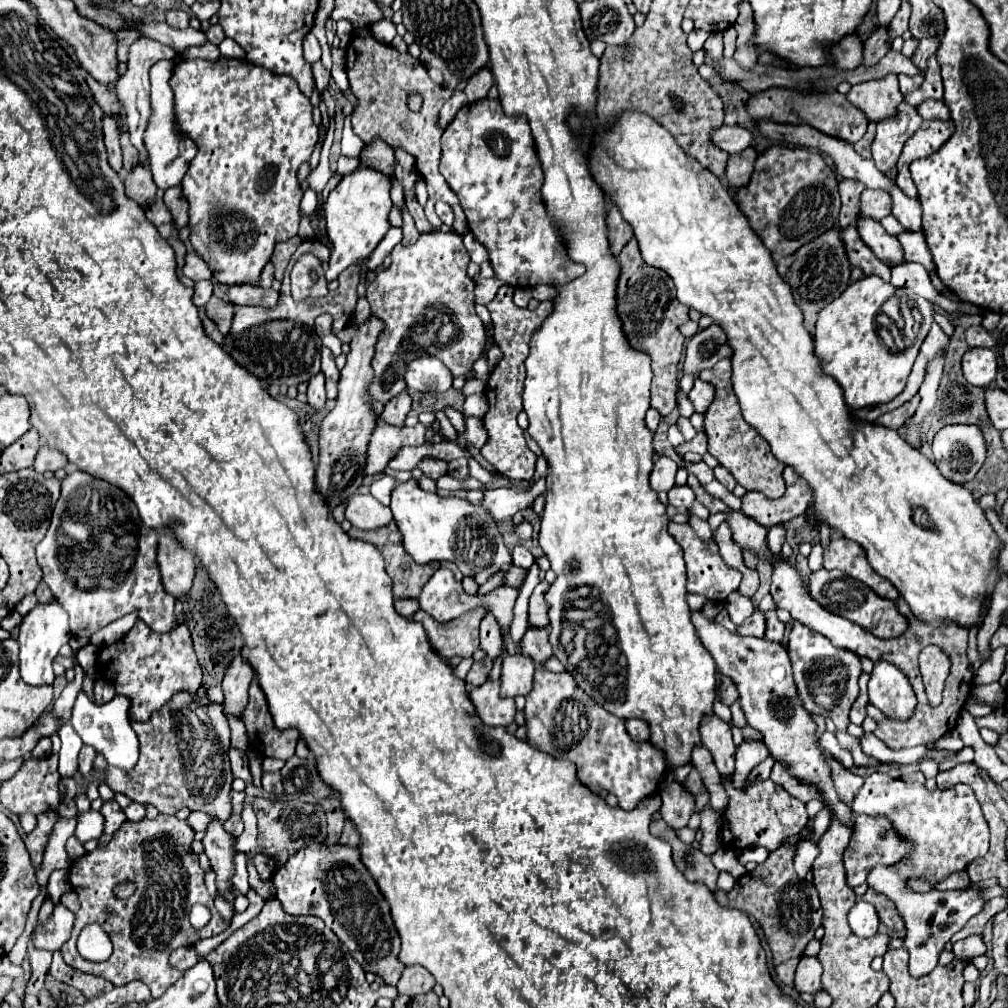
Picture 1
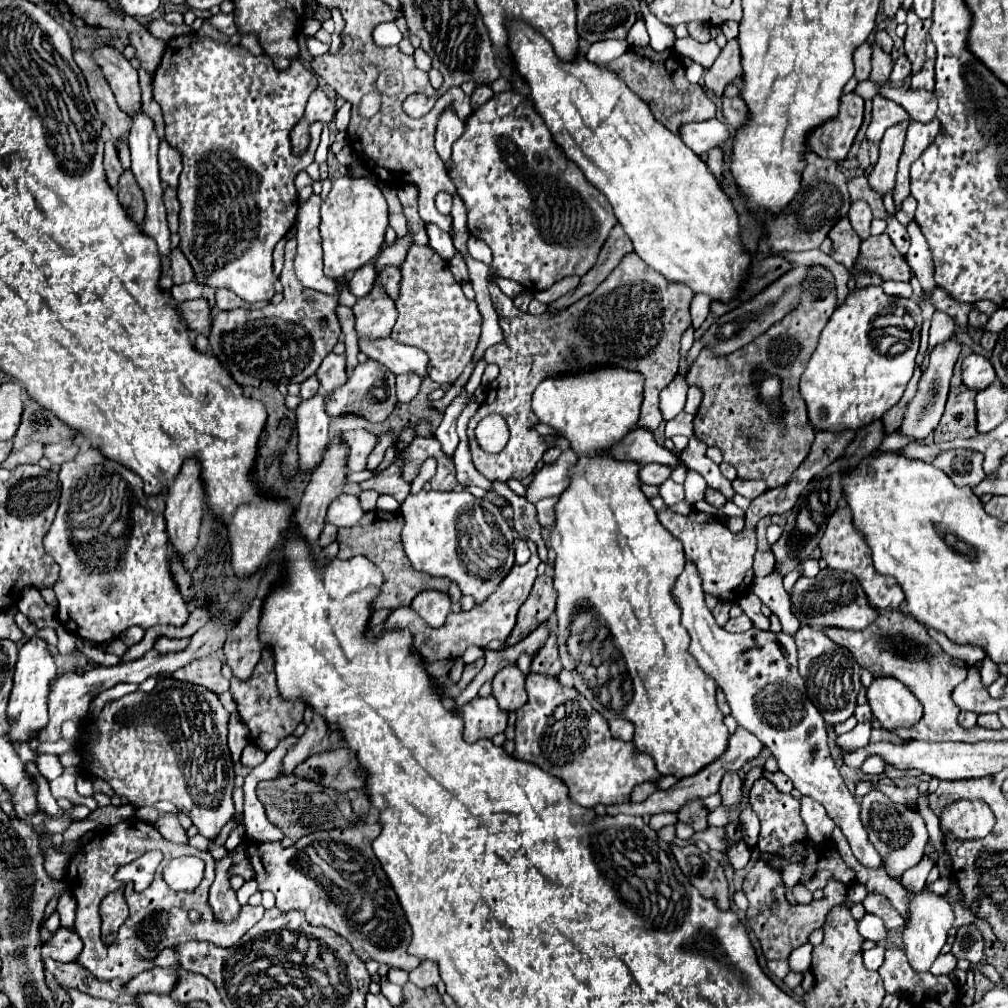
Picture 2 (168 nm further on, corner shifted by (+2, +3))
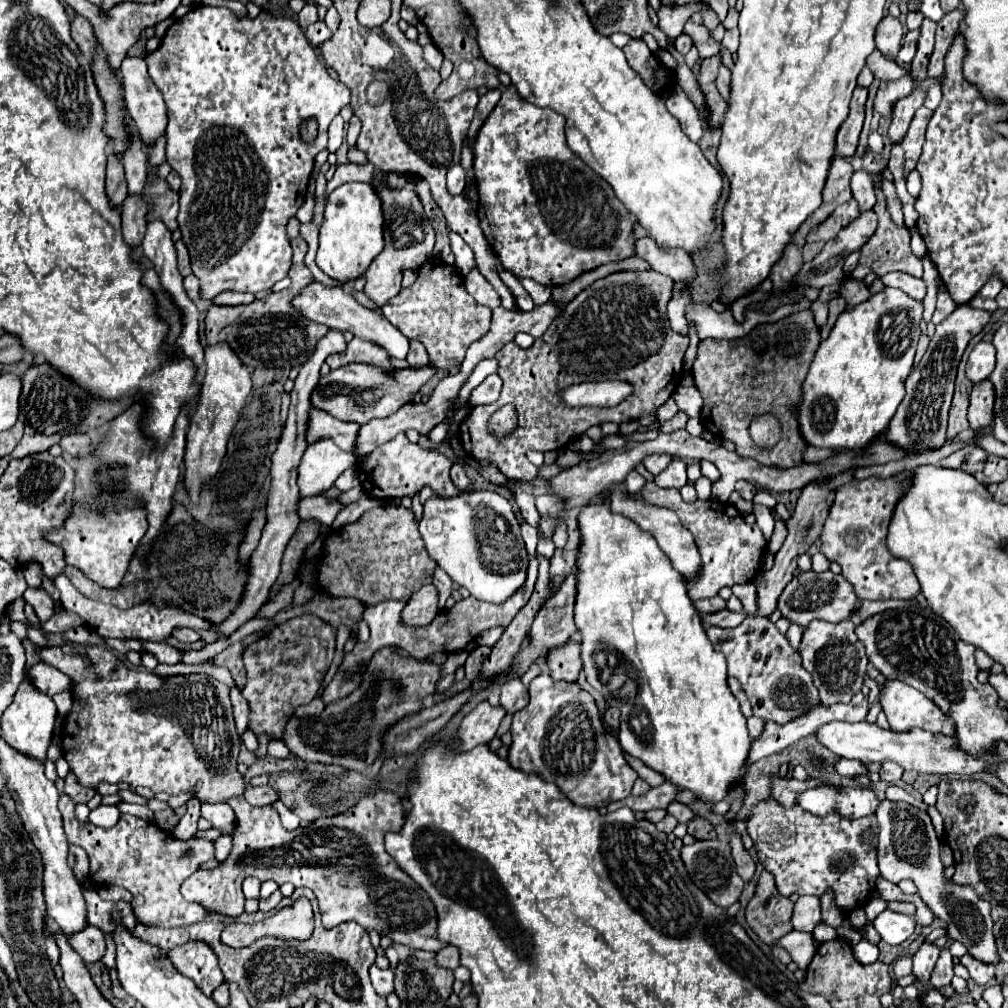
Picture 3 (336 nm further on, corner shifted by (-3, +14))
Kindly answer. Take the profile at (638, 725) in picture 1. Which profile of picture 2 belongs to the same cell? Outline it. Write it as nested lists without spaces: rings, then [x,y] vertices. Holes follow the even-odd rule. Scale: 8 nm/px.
[[[625,719],[609,721],[609,729],[611,729],[615,739],[621,739],[621,741],[631,741],[633,739],[633,725]]]

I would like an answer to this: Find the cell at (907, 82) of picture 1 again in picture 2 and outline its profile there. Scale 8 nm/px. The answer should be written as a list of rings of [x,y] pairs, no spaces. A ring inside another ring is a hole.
[[[901,55],[897,61],[895,61],[895,67],[891,71],[891,83],[901,83],[905,77],[911,75],[911,63],[905,55]]]

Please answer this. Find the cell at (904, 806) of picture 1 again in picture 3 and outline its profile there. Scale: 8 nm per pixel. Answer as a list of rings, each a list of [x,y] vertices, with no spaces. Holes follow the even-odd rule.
[[[842,758],[838,764],[836,764],[836,770],[842,774],[842,776],[848,776],[848,778],[856,778],[860,774],[868,774],[868,768],[860,762],[860,760],[846,760]]]

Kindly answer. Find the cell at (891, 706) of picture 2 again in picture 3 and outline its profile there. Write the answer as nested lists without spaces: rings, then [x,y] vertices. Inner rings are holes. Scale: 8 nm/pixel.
[[[886,680],[882,684],[880,704],[894,732],[924,728],[928,732],[954,736],[952,720],[946,718],[930,698],[922,696],[922,692],[902,684],[900,680]]]

